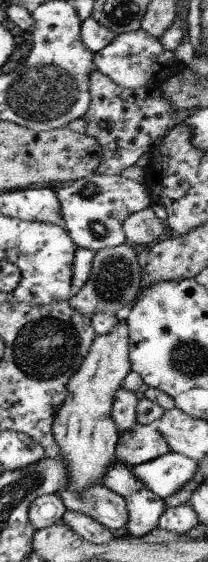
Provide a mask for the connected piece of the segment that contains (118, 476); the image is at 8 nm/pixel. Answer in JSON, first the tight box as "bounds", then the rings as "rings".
{"bounds":[100,464,166,539],"rings":[[[115,464],[104,473],[100,483],[113,493],[119,494],[127,510],[127,521],[122,535],[141,539],[157,528],[157,520],[166,508],[164,499],[151,493],[133,475],[130,467]]]}

